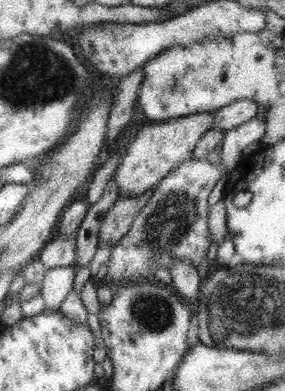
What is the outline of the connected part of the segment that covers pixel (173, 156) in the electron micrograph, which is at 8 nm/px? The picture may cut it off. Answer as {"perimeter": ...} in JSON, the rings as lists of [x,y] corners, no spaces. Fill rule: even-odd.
{"perimeter":[[[214,112],[189,114],[141,127],[126,147],[123,159],[114,173],[119,196],[138,196],[158,183],[179,165],[191,160],[199,140],[214,127]]]}

